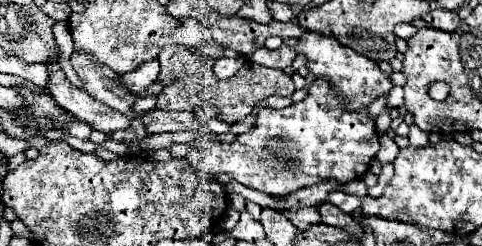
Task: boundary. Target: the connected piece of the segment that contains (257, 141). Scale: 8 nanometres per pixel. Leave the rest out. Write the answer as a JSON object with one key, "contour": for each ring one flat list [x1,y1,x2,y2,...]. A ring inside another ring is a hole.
{"contour":[[316,79,306,99,286,109,260,109,254,129,244,133,244,137,252,137,252,143,244,143,242,135,238,135,232,145,214,143,208,149,192,149,186,161,196,171,212,177,226,173,238,183,258,191,290,195,326,179,360,179,380,149,374,119,368,111,348,111,348,107,340,107,340,99,332,95,326,79]]}

